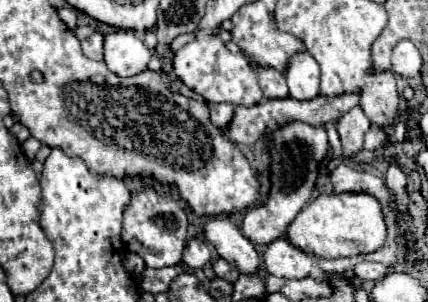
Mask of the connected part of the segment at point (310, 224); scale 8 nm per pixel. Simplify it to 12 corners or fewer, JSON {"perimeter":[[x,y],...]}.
{"perimeter":[[322,193],[286,229],[324,259],[372,253],[386,223],[366,193]]}

